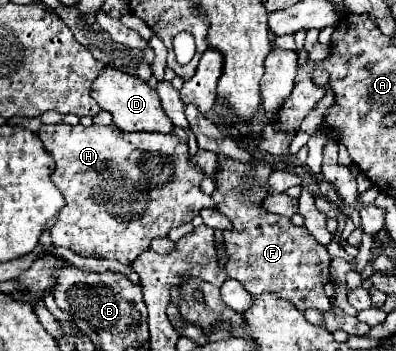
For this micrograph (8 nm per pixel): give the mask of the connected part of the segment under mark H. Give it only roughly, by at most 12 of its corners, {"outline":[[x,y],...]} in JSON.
{"outline":[[46,126],[52,244],[134,262],[212,200],[176,134]]}

